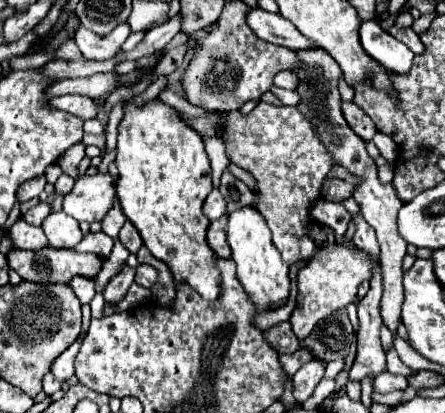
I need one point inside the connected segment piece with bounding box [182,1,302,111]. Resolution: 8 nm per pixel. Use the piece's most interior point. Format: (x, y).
(230, 65)

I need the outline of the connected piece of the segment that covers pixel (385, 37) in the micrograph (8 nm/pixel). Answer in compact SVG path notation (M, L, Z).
M376 21L362 23L360 25L360 37L362 37L362 49L376 59L384 69L392 73L408 73L412 67L414 53L406 47L406 61L394 61L402 53L402 43L394 39L388 31L384 31Z

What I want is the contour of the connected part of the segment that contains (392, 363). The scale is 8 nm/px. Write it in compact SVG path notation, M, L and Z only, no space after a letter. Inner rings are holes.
M396 349L388 351L386 355L387 359L387 371L397 375L403 375L405 377L411 376L415 373L412 369L407 367L399 358Z

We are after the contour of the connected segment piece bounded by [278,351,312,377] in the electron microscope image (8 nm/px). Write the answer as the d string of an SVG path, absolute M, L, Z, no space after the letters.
M294 351L292 355L280 355L278 359L282 361L282 367L286 369L286 375L292 377L300 369L302 363L306 363L306 361L312 359L312 355L308 351Z

